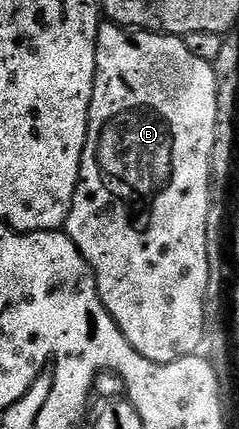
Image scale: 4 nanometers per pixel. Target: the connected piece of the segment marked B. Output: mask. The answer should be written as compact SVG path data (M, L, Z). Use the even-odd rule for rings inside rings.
M115 23L101 24L98 31L98 43L96 44L96 78L94 79L94 95L90 99L90 115L88 116L88 134L82 151L82 163L80 164L80 178L78 187L74 191L72 209L68 212L66 232L68 238L76 244L78 251L88 260L88 266L96 275L96 286L100 292L102 303L108 314L116 320L120 330L126 335L126 339L146 359L154 363L170 363L183 357L191 357L200 349L202 335L204 334L204 296L208 286L208 256L206 255L206 219L208 218L208 203L212 199L212 156L214 155L214 139L216 138L216 120L218 119L218 87L216 86L216 72L212 69L212 62L198 59L190 47L179 36L155 31L132 31Z

